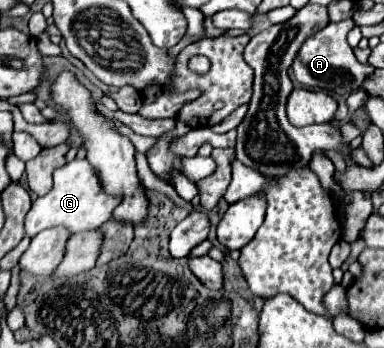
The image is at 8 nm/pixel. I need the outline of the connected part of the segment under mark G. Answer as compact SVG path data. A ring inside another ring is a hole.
M75 158L55 170L53 188L45 196L39 196L33 202L33 206L25 218L25 232L29 238L33 238L41 230L55 228L55 226L65 226L67 230L71 230L71 234L95 230L101 224L105 224L107 220L111 220L113 210L117 208L119 202L121 202L121 196L113 196L103 190L101 180L99 180L97 172L91 168L91 164L87 160Z

